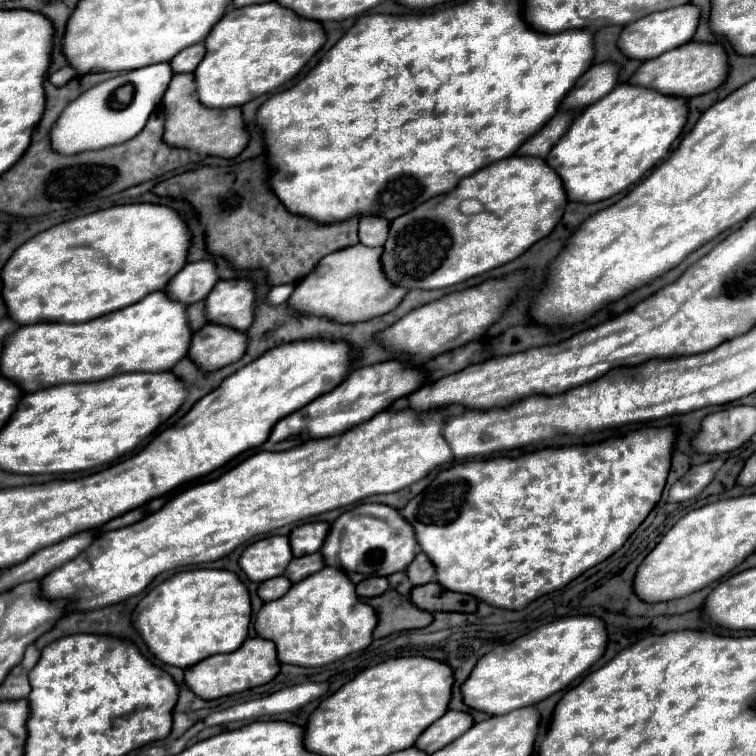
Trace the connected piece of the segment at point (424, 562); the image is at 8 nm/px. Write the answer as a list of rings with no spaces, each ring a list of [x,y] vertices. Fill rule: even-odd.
[[[420,552],[412,564],[406,568],[406,576],[412,582],[412,586],[420,586],[420,584],[428,584],[430,580],[434,580],[434,566],[432,562]]]

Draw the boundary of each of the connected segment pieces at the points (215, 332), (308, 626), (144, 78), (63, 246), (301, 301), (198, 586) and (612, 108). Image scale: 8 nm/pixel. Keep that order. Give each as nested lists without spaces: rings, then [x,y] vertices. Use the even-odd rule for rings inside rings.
[[[206,324],[194,332],[188,356],[206,372],[238,362],[244,354],[244,332],[220,324]]]
[[[322,568],[292,584],[282,598],[264,604],[256,614],[254,628],[260,638],[276,644],[280,662],[316,668],[368,648],[376,622],[376,612],[372,606],[358,600],[348,576],[336,568]]]
[[[160,62],[96,84],[64,108],[50,132],[52,148],[60,154],[78,154],[84,150],[98,150],[122,144],[134,138],[144,128],[150,112],[160,104],[170,78],[170,64]]]
[[[120,204],[92,214],[56,224],[26,244],[22,244],[2,268],[2,296],[8,314],[18,324],[36,322],[88,322],[104,314],[122,310],[150,292],[164,290],[168,280],[176,276],[188,258],[192,232],[188,222],[170,206],[162,204]]]
[[[356,244],[352,248],[338,250],[336,254],[328,254],[304,280],[298,282],[288,306],[296,312],[300,310],[304,314],[326,316],[342,324],[364,322],[394,310],[408,290],[392,286],[388,278],[384,278],[384,270],[380,270],[380,250],[382,248]]]
[[[188,570],[152,588],[132,612],[132,624],[158,660],[186,668],[212,654],[238,650],[248,636],[250,616],[250,594],[234,572]]]
[[[624,82],[590,104],[572,122],[568,134],[564,134],[546,156],[546,162],[560,174],[568,200],[586,204],[600,202],[624,192],[664,162],[674,140],[682,134],[686,120],[688,98]]]

